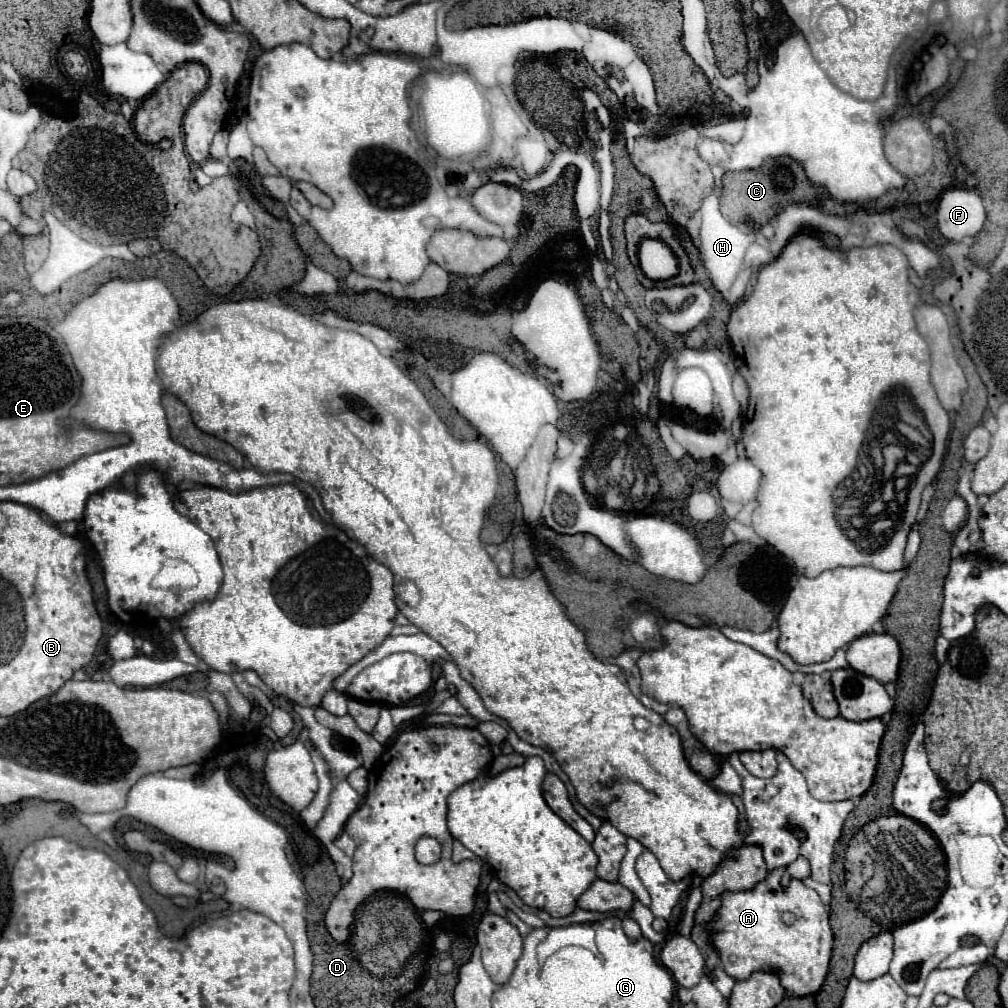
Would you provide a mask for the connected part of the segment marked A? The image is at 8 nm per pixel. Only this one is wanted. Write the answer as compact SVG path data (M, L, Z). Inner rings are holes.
M784 867L768 873L768 877L752 891L722 895L722 907L708 925L712 931L712 943L730 977L748 979L754 971L776 971L776 975L780 975L780 985L790 995L814 995L826 979L832 953L828 911L818 893L798 879L792 879L782 891L780 875L774 877L774 873L784 873ZM786 911L794 913L792 925L782 923L782 913Z

